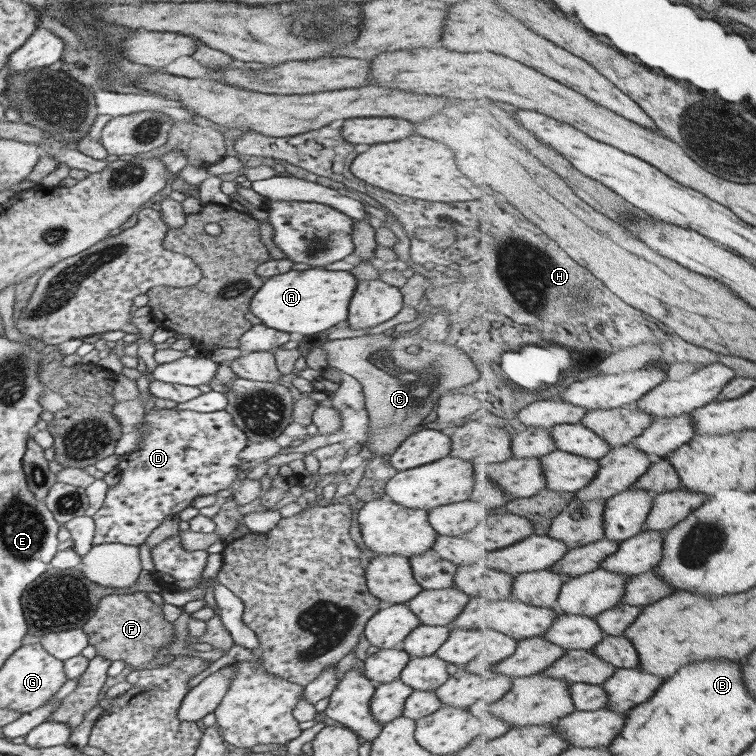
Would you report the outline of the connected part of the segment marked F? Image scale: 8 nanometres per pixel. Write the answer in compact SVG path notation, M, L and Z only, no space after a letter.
M141 591L101 597L96 610L80 630L87 635L87 642L95 648L97 656L110 662L123 660L129 668L138 668L139 664L153 660L155 652L175 638L172 623L163 619L162 607L157 607Z

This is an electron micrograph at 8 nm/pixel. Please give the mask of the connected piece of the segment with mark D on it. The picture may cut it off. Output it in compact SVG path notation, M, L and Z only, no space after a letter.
M152 407L143 415L137 428L143 435L137 447L131 452L119 455L117 468L118 480L107 488L101 508L91 516L95 531L91 545L104 543L122 543L138 546L146 536L155 531L168 517L191 507L191 502L198 496L215 495L226 490L243 475L239 452L249 444L245 433L239 430L233 419L224 410L215 412L193 412L193 410L175 410Z

